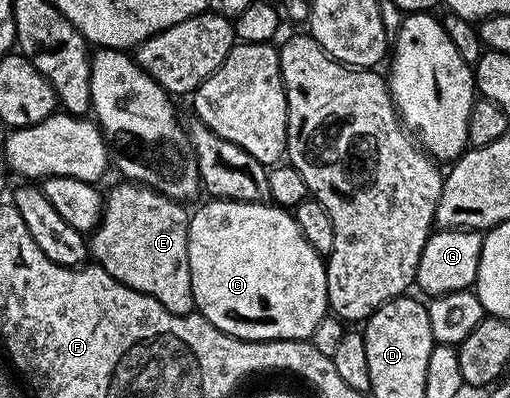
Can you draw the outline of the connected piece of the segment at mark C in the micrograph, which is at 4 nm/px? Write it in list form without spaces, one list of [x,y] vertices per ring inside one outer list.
[[[218,198],[215,200],[205,201],[205,206],[200,206],[195,211],[191,211],[188,220],[188,259],[190,260],[190,288],[194,292],[194,307],[200,315],[210,324],[214,324],[214,328],[218,328],[222,332],[226,332],[235,338],[241,338],[247,342],[269,342],[270,340],[294,340],[295,338],[311,339],[314,328],[318,328],[318,324],[329,313],[328,309],[328,289],[326,288],[326,272],[328,271],[325,259],[318,252],[314,252],[314,248],[310,248],[310,244],[306,240],[306,236],[302,236],[302,228],[298,228],[295,213],[289,212],[285,207],[267,202],[235,202],[229,198]]]

